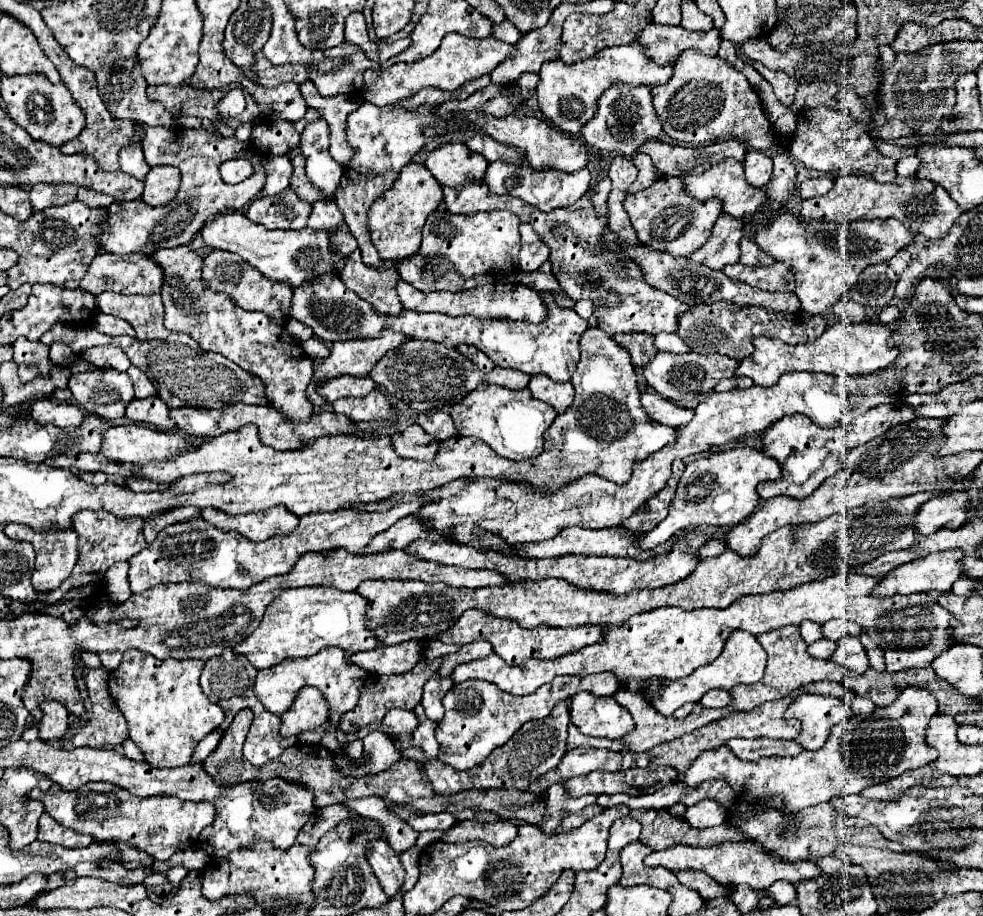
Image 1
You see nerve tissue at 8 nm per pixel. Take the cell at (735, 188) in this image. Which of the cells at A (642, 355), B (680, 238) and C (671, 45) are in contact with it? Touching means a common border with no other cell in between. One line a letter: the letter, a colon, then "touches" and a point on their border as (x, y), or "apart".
A: apart
B: touches (698, 199)
C: apart

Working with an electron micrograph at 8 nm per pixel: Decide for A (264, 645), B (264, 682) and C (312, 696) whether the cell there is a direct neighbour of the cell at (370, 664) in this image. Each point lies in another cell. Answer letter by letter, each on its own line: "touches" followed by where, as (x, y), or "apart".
A: touches (362, 650)
B: touches (356, 665)
C: apart

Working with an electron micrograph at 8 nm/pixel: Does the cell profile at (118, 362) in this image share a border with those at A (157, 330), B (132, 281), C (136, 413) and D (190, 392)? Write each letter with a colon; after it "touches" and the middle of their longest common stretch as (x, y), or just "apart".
A: apart
B: apart
C: apart
D: touches (126, 354)

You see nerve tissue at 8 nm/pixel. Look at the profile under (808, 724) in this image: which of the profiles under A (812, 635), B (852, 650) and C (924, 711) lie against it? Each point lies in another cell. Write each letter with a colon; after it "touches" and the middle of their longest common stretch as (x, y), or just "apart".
A: apart
B: apart
C: touches (829, 734)

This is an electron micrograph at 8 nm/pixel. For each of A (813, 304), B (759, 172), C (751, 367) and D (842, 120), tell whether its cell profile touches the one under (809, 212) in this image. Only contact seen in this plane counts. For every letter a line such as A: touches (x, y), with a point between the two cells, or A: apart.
A: touches (863, 219)
B: apart
C: apart
D: touches (874, 178)

